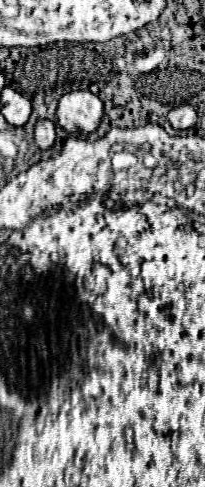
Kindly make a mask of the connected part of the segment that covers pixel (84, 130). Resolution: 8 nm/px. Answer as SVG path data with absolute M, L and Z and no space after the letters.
M91 91L65 93L57 107L57 121L67 133L89 135L93 133L103 117L103 101Z

